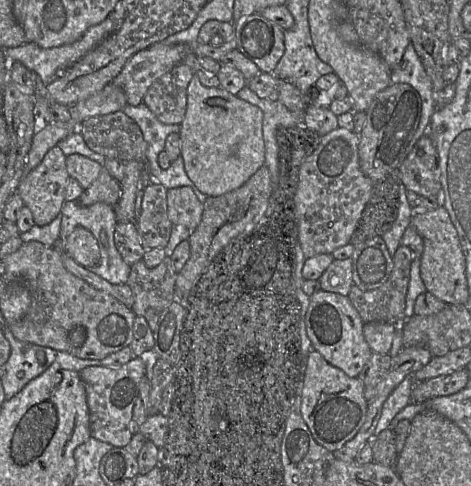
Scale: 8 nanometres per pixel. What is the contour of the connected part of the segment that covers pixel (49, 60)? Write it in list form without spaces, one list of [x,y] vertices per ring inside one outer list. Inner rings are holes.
[[[106,18],[101,23],[90,27],[80,39],[71,44],[42,48],[35,43],[27,42],[6,49],[6,56],[9,61],[20,62],[35,72],[47,86],[63,71],[115,32],[120,24],[121,22]]]

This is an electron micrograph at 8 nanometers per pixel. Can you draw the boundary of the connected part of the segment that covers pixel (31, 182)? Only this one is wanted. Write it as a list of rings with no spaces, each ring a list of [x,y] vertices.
[[[56,145],[52,147],[42,162],[31,172],[25,175],[17,188],[17,193],[33,215],[37,226],[45,226],[51,223],[61,212],[65,202],[65,190],[69,180],[66,169],[66,157],[63,151]]]

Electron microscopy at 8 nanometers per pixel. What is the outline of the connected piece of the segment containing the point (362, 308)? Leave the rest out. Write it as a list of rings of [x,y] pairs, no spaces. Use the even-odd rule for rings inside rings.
[[[400,245],[393,255],[394,267],[388,280],[379,288],[362,290],[352,285],[348,298],[365,323],[383,322],[400,324],[406,321],[405,307],[410,280],[411,252],[406,246]]]

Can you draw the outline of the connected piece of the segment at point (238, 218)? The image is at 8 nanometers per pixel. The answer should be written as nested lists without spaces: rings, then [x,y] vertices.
[[[263,165],[241,187],[219,196],[208,196],[203,203],[202,220],[190,234],[190,257],[175,280],[176,299],[185,301],[190,291],[215,256],[234,238],[249,233],[264,220],[272,208],[272,181],[268,168]]]

